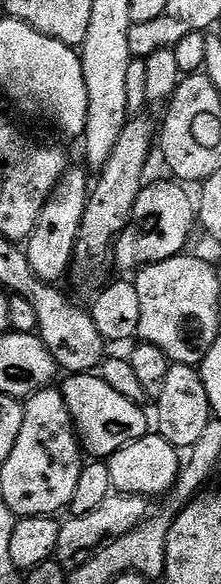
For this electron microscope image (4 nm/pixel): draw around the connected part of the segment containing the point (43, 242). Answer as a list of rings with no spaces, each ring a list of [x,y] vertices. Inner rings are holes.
[[[74,166],[66,171],[61,184],[53,191],[52,197],[43,205],[43,213],[39,213],[39,221],[35,229],[29,234],[27,240],[27,254],[29,256],[29,268],[38,280],[50,285],[60,284],[61,278],[68,276],[73,261],[73,250],[77,244],[77,234],[83,221],[85,206],[89,200],[91,190],[91,175],[84,166]]]

